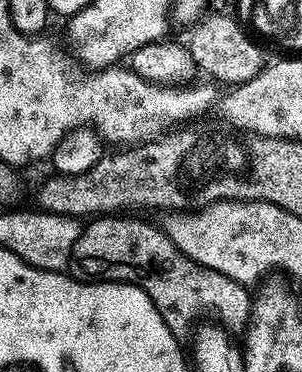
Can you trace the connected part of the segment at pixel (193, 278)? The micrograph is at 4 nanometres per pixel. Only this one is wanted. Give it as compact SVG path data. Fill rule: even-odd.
M97 217L93 223L84 228L75 241L75 249L69 258L68 270L74 279L82 281L104 281L106 283L128 283L135 287L142 287L151 297L155 305L156 314L163 317L167 329L178 337L184 337L189 331L189 326L196 319L201 319L204 315L214 315L218 319L220 326L226 332L244 332L251 322L253 314L254 300L249 299L250 288L244 283L235 281L223 273L215 273L215 269L201 267L198 263L193 263L184 253L171 241L171 237L165 234L160 226L153 223L144 223L141 217Z

